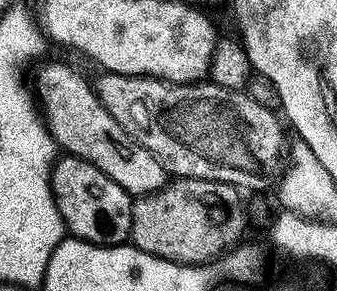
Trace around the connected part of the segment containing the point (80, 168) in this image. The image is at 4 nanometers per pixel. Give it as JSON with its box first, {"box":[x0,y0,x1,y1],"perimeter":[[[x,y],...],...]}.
{"box":[49,156,134,246],"perimeter":[[[72,156],[58,157],[49,176],[49,187],[53,189],[53,203],[65,221],[65,229],[77,237],[74,239],[90,246],[119,246],[130,241],[134,195],[119,188],[95,164]]]}

